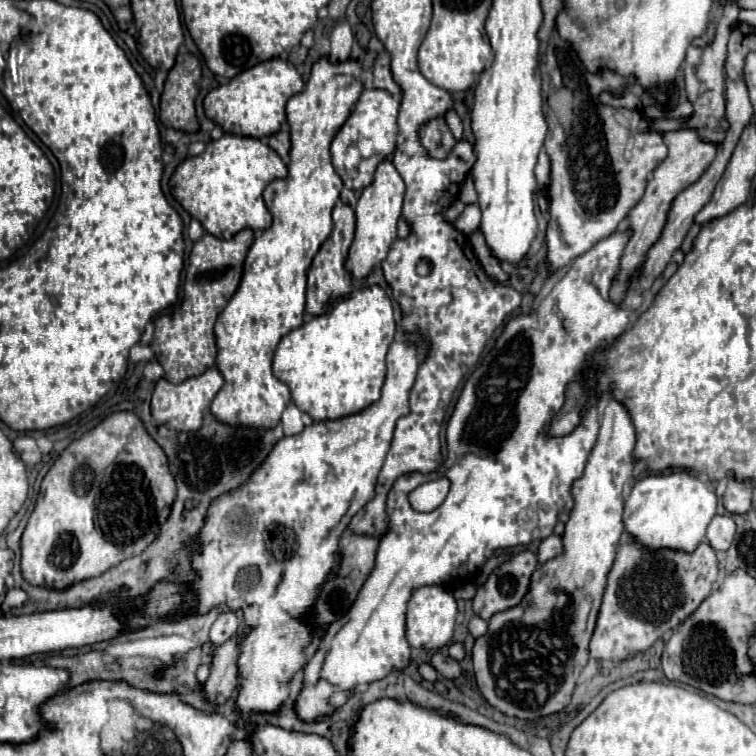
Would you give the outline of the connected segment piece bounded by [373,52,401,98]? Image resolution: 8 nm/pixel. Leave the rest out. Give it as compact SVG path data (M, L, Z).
M381 52L381 54L377 54L377 58L375 58L375 64L373 64L373 86L391 92L395 98L401 96L401 88L397 86L397 82L395 82L393 76L391 76L389 54L387 54L387 52Z

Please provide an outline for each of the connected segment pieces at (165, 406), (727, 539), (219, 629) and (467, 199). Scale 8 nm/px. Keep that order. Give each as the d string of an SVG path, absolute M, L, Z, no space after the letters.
M213 366L209 370L205 370L201 376L193 376L187 378L181 384L171 384L165 378L161 378L155 384L153 390L153 398L151 398L151 416L155 418L157 424L165 424L177 432L193 432L197 428L201 428L203 424L203 414L209 408L211 400L215 398L215 394L221 390L223 386L223 376L219 374L219 370Z
M725 514L725 516L715 516L707 528L707 540L711 544L713 550L717 552L725 552L729 550L731 542L735 538L735 522L733 522L733 516L731 514Z
M221 612L209 632L211 644L221 646L225 640L229 640L237 632L237 628L239 628L239 620L237 620L235 612Z
M467 176L467 180L463 182L459 200L461 200L463 204L473 204L473 202L477 202L477 192L475 192L475 188L473 188L473 180L471 180L471 176Z

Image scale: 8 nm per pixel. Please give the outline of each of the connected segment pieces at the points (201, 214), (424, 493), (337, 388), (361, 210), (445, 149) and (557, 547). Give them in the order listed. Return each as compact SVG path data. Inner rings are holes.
M225 134L219 140L209 142L203 154L195 156L195 158L187 158L185 162L181 162L177 166L177 170L173 172L169 186L171 186L171 194L175 196L175 200L195 220L199 220L209 234L227 240L227 238L233 238L237 232L241 232L245 228L265 230L265 228L271 226L271 214L265 208L263 190L269 182L273 182L277 178L285 178L285 176L287 176L285 162L279 158L279 154L273 148L269 148L261 139Z
M447 480L427 482L411 494L411 506L419 512L431 512L433 508L437 508L441 504L441 500L445 500L447 490L449 490Z
M381 286L355 290L331 312L285 334L273 356L273 374L291 390L295 406L315 422L363 410L381 396L385 356L395 338L393 304Z
M383 160L377 166L375 180L371 186L367 186L359 202L355 206L355 216L357 216L357 230L355 230L355 240L349 248L349 258L345 268L351 272L355 278L365 278L377 264L381 264L391 248L391 244L397 238L397 222L401 216L401 206L403 206L403 194L405 194L405 184L391 164L391 160Z
M437 118L437 120L431 120L423 130L421 130L421 142L425 144L427 152L435 158L445 158L453 144L455 144L455 138L449 130L449 126L445 124L445 120Z
M551 534L551 536L545 538L545 540L541 542L541 546L539 546L539 554L537 554L539 564L545 564L547 560L559 556L561 552L563 552L563 540L561 540L559 536Z

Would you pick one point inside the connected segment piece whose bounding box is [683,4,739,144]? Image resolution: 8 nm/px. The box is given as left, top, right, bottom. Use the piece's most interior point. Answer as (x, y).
(704, 82)

